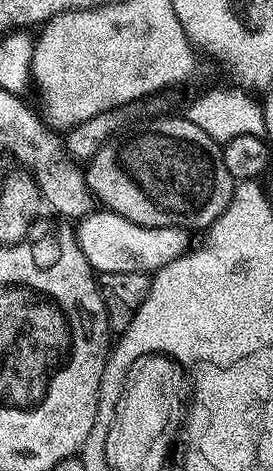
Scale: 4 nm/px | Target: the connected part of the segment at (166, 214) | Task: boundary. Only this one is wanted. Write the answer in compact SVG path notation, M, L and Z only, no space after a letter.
M185 117L179 119L148 119L137 127L129 126L100 146L84 171L87 187L101 208L121 214L140 226L176 226L189 232L211 227L230 205L234 180L226 169L221 144L198 129Z

